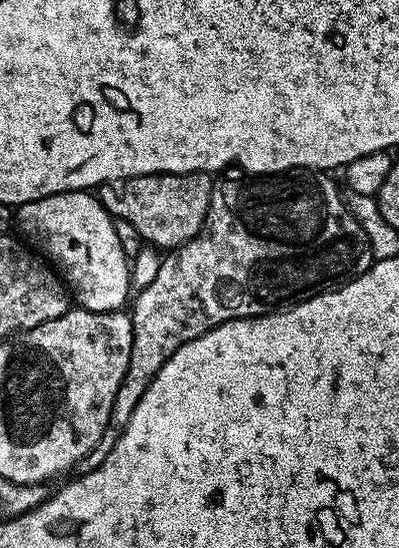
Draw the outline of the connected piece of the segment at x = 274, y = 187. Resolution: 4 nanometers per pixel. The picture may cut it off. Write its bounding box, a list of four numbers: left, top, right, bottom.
[74,169,374,476]

